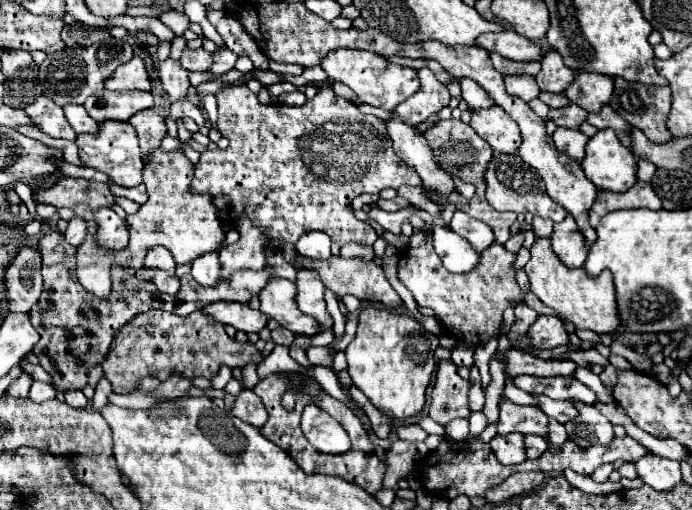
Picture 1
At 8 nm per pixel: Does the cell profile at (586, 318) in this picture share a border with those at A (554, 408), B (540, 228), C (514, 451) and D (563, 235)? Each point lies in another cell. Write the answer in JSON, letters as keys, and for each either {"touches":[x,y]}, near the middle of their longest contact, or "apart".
{"A":"apart","B":{"touches":[543,237]},"C":"apart","D":{"touches":[560,259]}}

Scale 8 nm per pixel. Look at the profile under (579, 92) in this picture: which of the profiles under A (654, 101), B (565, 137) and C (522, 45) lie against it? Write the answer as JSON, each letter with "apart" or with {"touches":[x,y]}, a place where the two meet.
{"A":{"touches":[613,91]},"B":"apart","C":"apart"}

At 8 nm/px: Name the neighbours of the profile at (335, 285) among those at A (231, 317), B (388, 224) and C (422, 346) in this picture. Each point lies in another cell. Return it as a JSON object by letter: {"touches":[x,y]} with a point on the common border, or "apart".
{"A":"apart","B":"apart","C":{"touches":[387,308]}}

